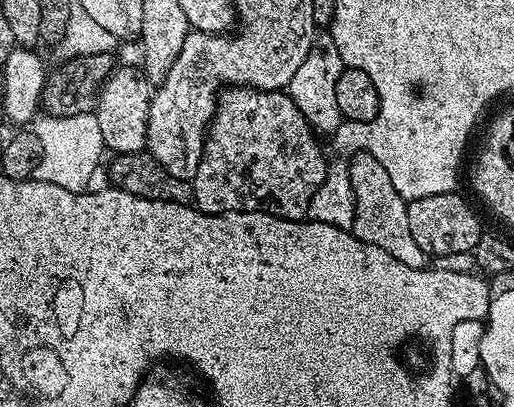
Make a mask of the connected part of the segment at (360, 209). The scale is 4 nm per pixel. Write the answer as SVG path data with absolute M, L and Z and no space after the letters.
M357 153L347 167L347 186L353 190L353 225L352 232L359 241L367 241L367 245L379 245L395 261L403 261L403 265L411 265L411 269L425 267L427 256L419 249L415 237L411 234L411 225L407 221L408 202L399 197L395 185L391 185L391 177L387 177L387 169L375 161L373 155Z

